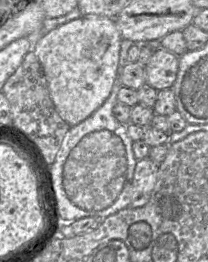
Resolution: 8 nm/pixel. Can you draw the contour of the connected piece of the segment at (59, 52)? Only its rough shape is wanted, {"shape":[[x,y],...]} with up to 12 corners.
{"shape":[[81,16],[35,44],[70,127],[109,97],[122,37]]}

